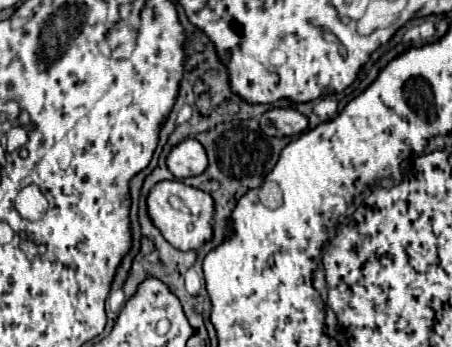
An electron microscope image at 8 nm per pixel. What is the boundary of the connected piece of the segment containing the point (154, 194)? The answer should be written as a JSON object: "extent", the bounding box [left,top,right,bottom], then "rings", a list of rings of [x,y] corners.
{"extent":[146,179,214,251],"rings":[[[174,179],[174,181],[156,183],[148,193],[146,209],[154,227],[162,233],[162,237],[180,251],[198,249],[212,235],[212,225],[210,225],[212,211],[214,211],[212,197],[196,187],[184,185],[182,181]]]}

